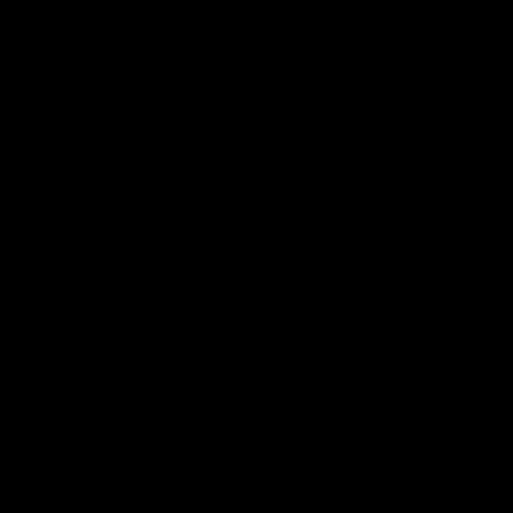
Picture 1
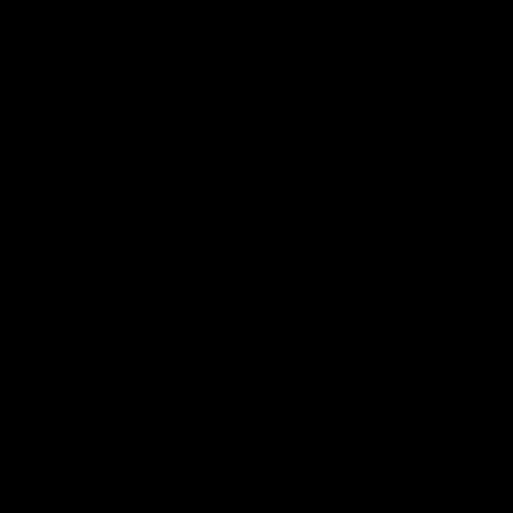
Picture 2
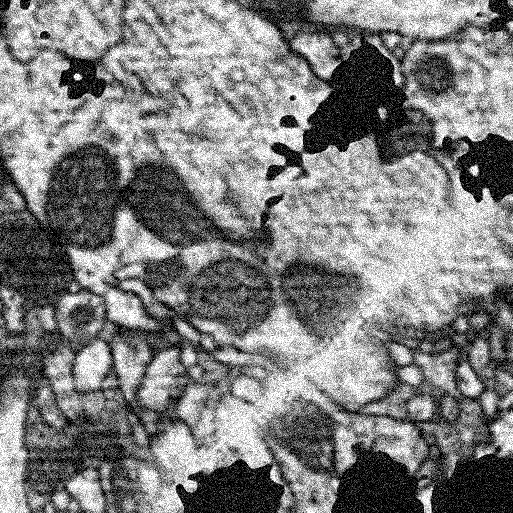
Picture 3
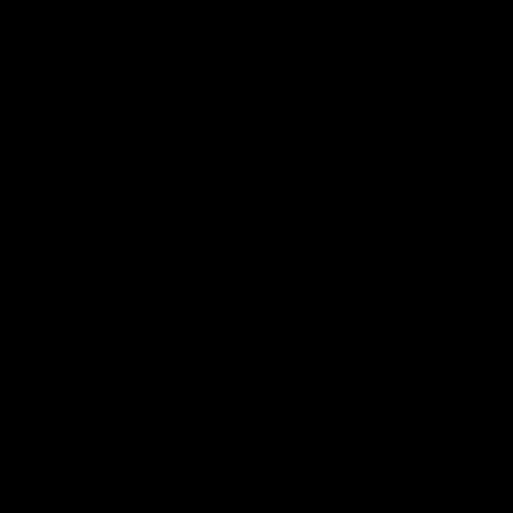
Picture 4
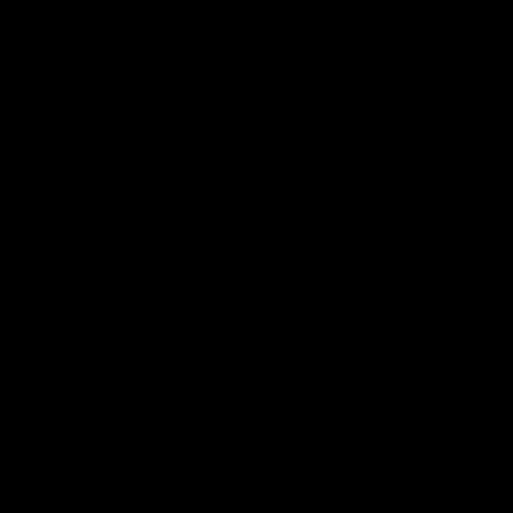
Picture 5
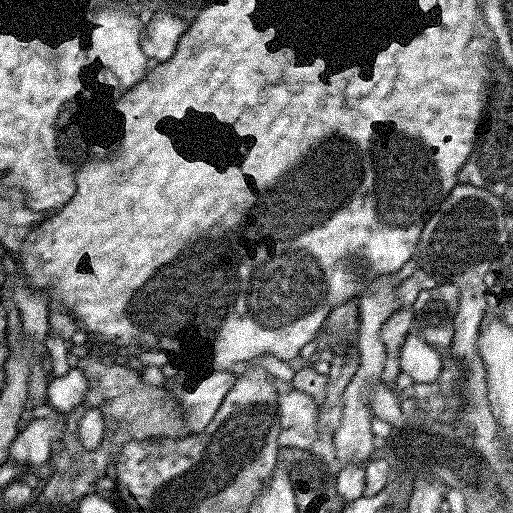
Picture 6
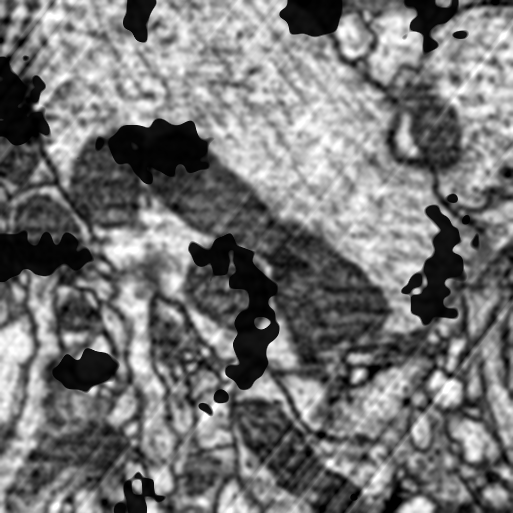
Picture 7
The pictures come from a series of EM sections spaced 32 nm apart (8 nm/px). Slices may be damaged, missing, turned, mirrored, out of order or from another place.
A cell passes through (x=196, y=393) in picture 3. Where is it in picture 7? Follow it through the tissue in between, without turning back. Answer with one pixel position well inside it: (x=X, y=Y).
(x=204, y=380)

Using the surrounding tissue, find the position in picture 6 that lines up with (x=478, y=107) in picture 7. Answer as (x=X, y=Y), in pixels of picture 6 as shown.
(x=34, y=107)

